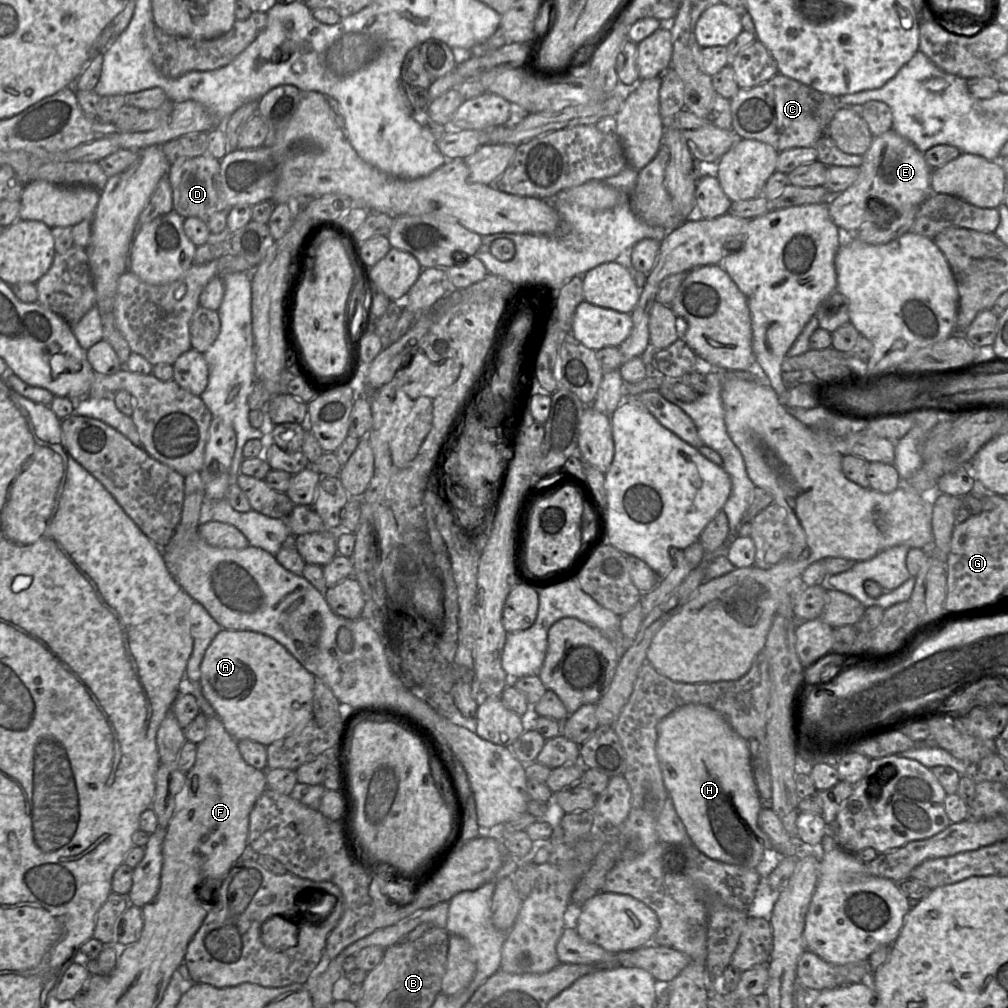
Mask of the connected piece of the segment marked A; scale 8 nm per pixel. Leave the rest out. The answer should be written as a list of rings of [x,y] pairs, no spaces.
[[[222,629],[206,649],[200,671],[203,696],[237,741],[249,739],[268,746],[313,719],[316,677],[268,635]]]

